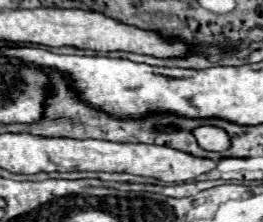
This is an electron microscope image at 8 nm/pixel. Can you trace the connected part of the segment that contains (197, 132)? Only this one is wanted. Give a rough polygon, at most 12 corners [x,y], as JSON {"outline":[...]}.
{"outline":[[199,126],[193,136],[205,150],[227,150],[229,134],[219,126]]}

